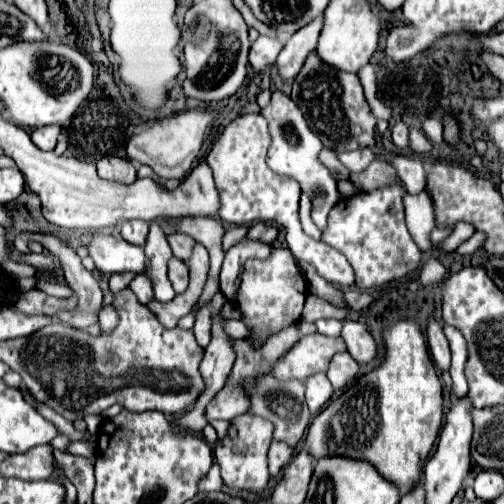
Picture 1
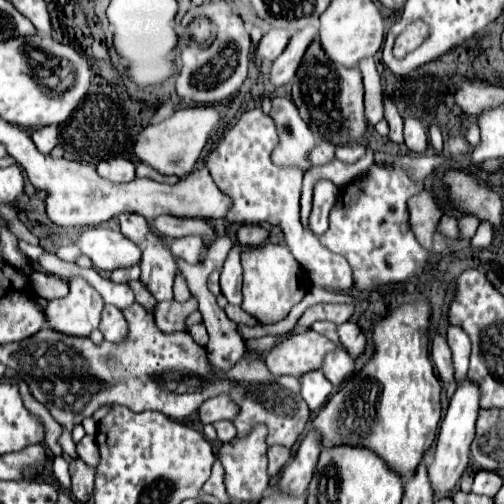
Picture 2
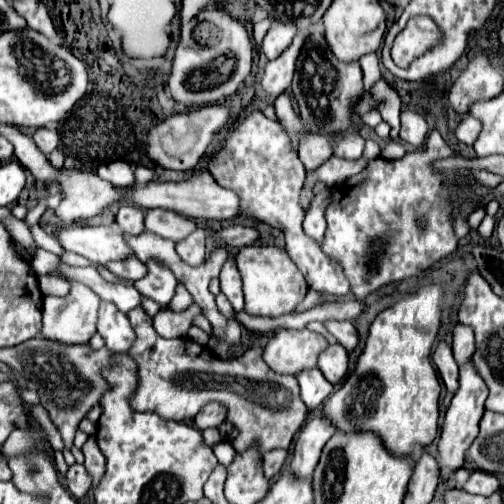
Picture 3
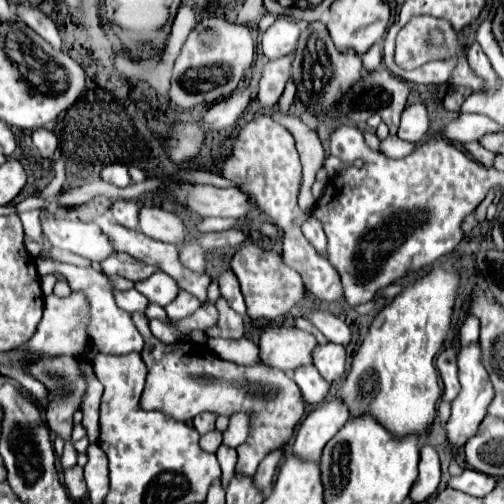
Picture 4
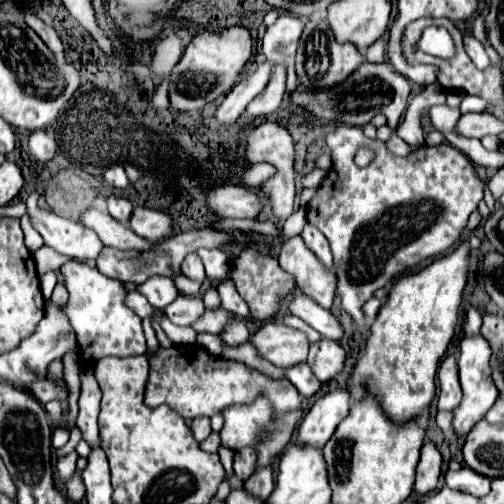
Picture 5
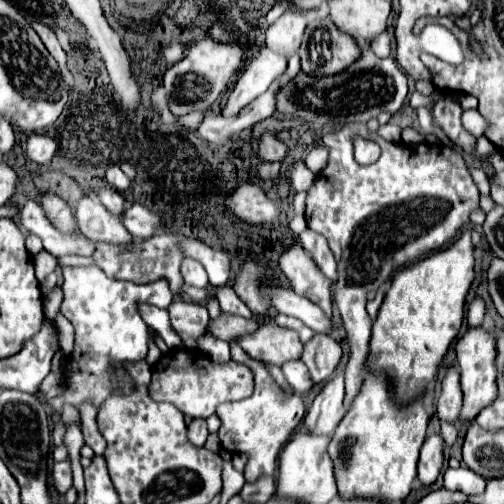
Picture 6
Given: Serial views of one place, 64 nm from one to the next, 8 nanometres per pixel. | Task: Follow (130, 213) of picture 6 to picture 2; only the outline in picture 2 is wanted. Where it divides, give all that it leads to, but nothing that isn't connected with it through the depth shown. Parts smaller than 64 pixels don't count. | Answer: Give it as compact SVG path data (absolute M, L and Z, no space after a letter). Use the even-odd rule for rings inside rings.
M164 214L164 216L156 216L150 222L150 228L168 238L200 234L200 236L204 236L206 246L210 246L216 240L216 232L212 230L212 226L206 220L196 220L196 218L176 218L176 216Z

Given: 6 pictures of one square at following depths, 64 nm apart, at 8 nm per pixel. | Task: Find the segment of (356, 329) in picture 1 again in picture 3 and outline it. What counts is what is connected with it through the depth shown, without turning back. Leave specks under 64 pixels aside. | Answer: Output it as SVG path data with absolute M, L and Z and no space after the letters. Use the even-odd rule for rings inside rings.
M326 320L324 322L324 328L348 350L352 352L356 346L358 346L358 334L356 334L356 328L352 326L352 322L348 320Z

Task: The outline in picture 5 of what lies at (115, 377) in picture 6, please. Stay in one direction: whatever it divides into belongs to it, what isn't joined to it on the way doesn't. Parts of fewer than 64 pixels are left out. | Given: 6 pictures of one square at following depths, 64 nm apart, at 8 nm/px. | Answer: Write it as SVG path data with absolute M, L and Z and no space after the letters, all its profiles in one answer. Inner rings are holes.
M66 262L60 268L66 288L68 288L68 304L64 306L64 312L76 332L78 350L80 350L80 362L94 368L98 360L106 356L140 356L146 354L146 340L140 318L126 306L126 294L122 282L112 280L98 272L98 268L88 264L76 264ZM154 276L148 282L136 286L136 290L144 296L152 296L152 304L159 304L163 309L178 296L174 282L166 276Z

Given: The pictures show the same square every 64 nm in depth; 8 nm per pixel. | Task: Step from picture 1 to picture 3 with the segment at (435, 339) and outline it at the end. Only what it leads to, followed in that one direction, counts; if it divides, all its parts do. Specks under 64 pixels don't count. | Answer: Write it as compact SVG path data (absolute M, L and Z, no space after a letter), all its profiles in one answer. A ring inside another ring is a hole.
M440 342L436 346L432 360L434 360L434 364L440 372L440 378L442 378L444 386L448 388L448 392L456 394L456 390L458 390L458 364L452 356L452 348L446 342Z

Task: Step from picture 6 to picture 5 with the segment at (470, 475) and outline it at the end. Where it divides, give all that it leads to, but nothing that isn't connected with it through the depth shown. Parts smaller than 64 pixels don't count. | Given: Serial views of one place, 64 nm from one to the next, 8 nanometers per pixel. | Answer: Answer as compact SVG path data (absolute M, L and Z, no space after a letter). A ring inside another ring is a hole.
M464 466L460 470L446 472L446 486L452 490L460 490L472 496L486 496L490 492L490 478L480 476L472 468Z

